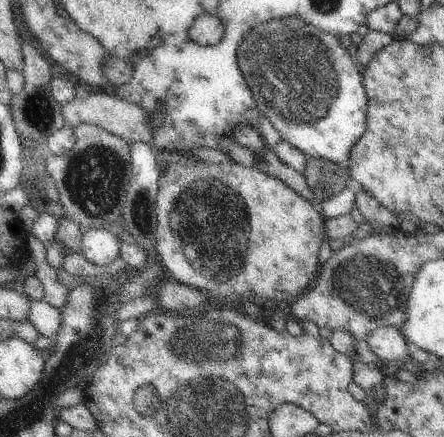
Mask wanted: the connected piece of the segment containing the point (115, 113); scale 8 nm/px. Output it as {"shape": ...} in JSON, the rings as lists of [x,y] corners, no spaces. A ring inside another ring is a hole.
{"shape":[[[91,90],[91,96],[86,99],[75,96],[71,102],[65,103],[65,106],[61,105],[61,114],[65,127],[75,128],[79,124],[93,124],[123,138],[128,145],[135,144],[135,142],[153,143],[153,126],[149,122],[149,114],[137,104],[131,104],[117,96],[109,96],[102,91]]]}

